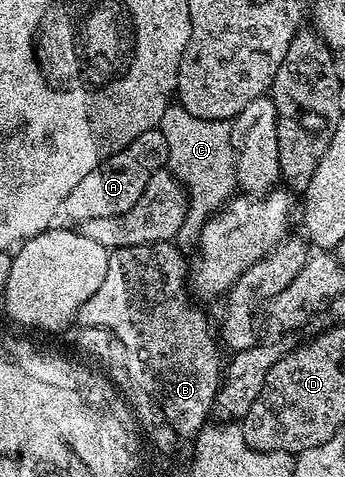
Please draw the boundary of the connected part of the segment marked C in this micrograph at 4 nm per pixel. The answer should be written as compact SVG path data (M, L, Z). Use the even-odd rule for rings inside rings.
M172 103L157 128L164 135L164 143L168 143L166 165L188 194L186 222L180 227L177 240L183 246L193 246L202 234L203 225L230 200L238 184L230 121L196 119L196 115L188 115L182 105Z

